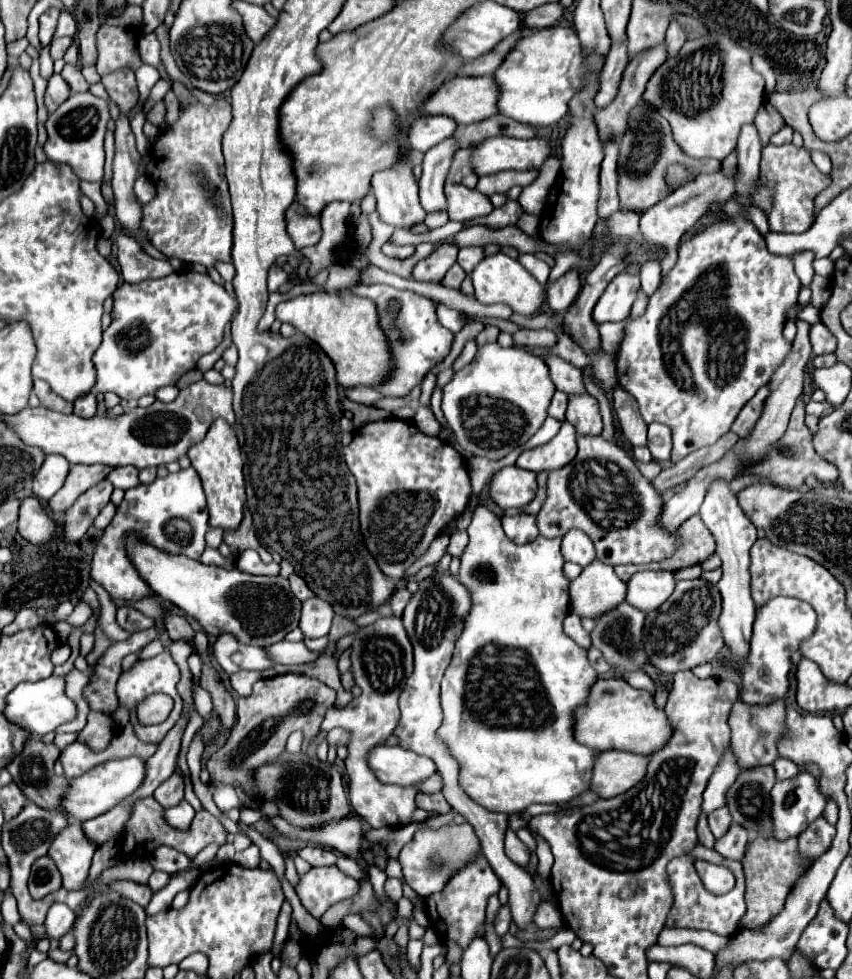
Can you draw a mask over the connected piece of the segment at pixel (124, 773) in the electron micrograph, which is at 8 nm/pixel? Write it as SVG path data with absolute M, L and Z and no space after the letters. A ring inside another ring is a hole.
M140 757L108 761L100 767L94 767L88 775L82 775L80 779L72 781L72 787L68 787L68 795L64 795L64 809L78 821L92 819L100 813L110 811L120 801L124 801L126 797L136 793L142 787L144 777L146 777L146 761Z

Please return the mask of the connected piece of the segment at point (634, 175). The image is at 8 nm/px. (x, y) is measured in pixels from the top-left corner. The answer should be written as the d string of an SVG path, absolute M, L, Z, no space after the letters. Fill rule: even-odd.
M640 103L636 111L630 115L630 129L620 141L620 161L618 161L618 171L620 171L620 203L622 207L628 209L638 209L644 211L652 205L656 205L662 197L670 195L672 191L664 183L664 171L672 163L684 163L686 167L692 167L694 175L702 175L708 171L718 171L720 161L716 159L688 159L680 147L676 147L676 141L672 139L672 131L668 121L648 103Z

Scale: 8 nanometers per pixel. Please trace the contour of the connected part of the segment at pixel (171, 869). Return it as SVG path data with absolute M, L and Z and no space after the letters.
M158 847L150 859L154 869L162 869L166 873L176 873L190 867L192 859L176 849Z

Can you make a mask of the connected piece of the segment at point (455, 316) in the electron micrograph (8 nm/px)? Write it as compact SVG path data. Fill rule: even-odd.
M438 305L438 321L446 329L450 329L452 333L458 333L460 331L460 315L462 313L458 313L458 311L454 311L454 309L446 307L446 305Z

